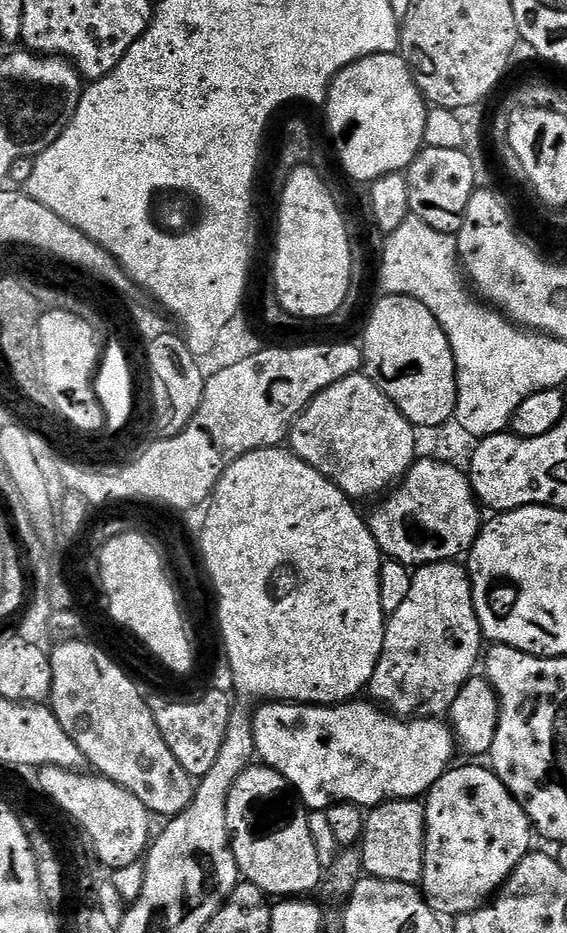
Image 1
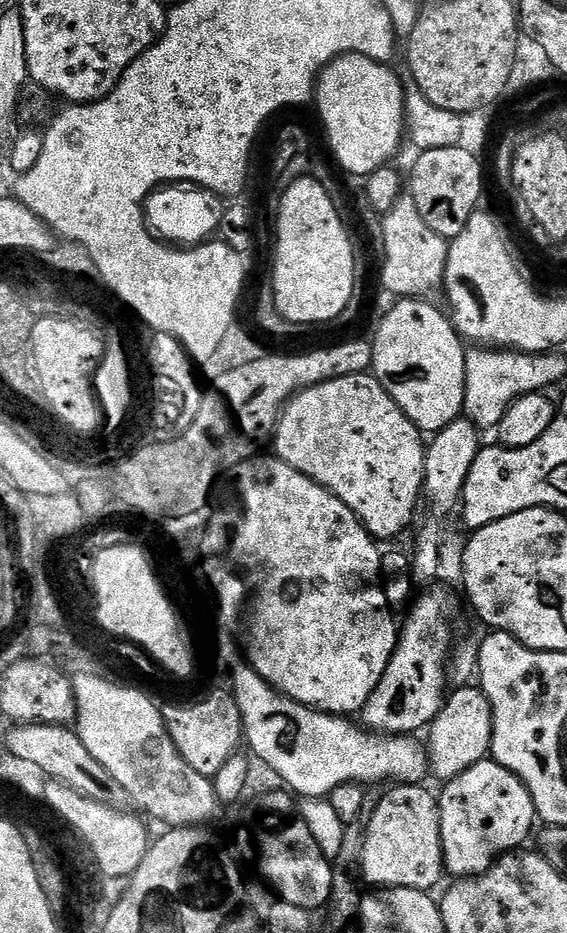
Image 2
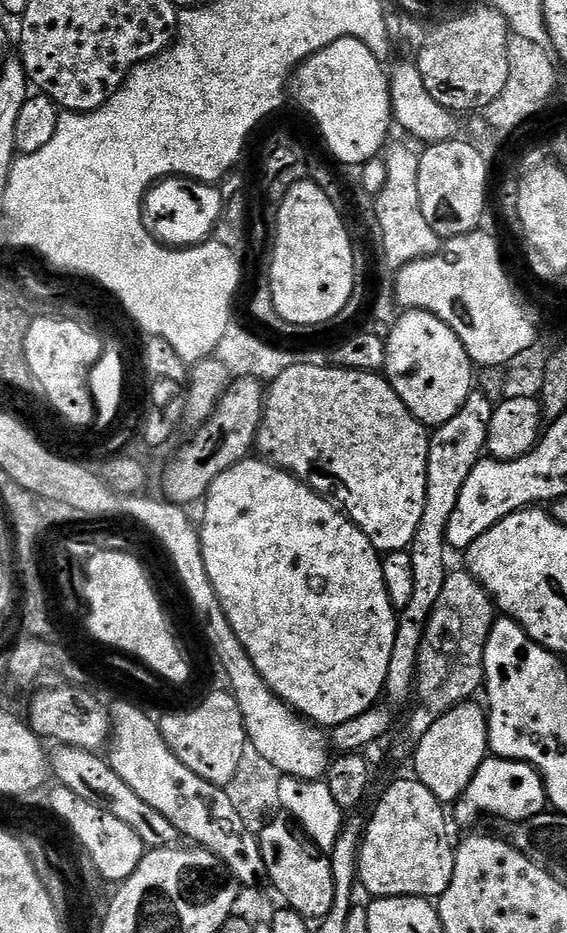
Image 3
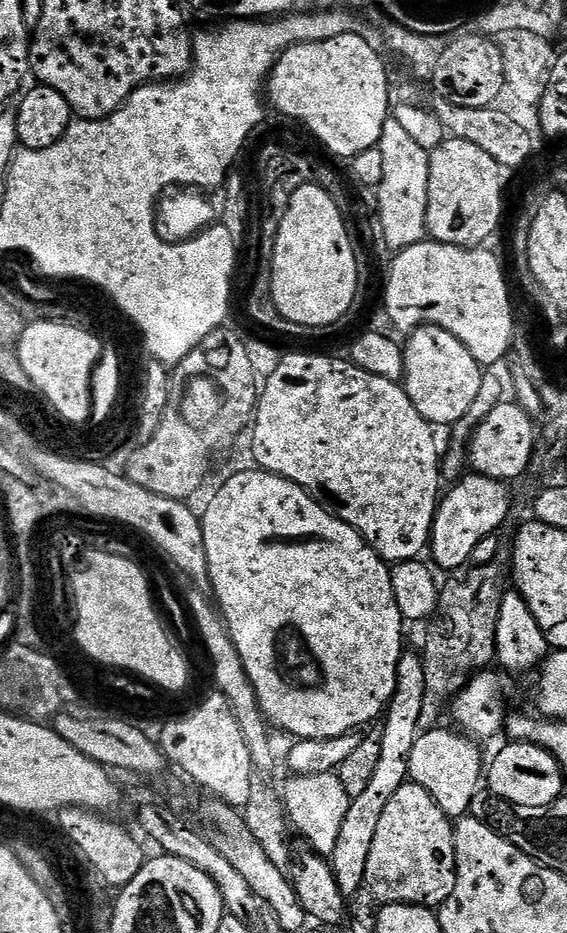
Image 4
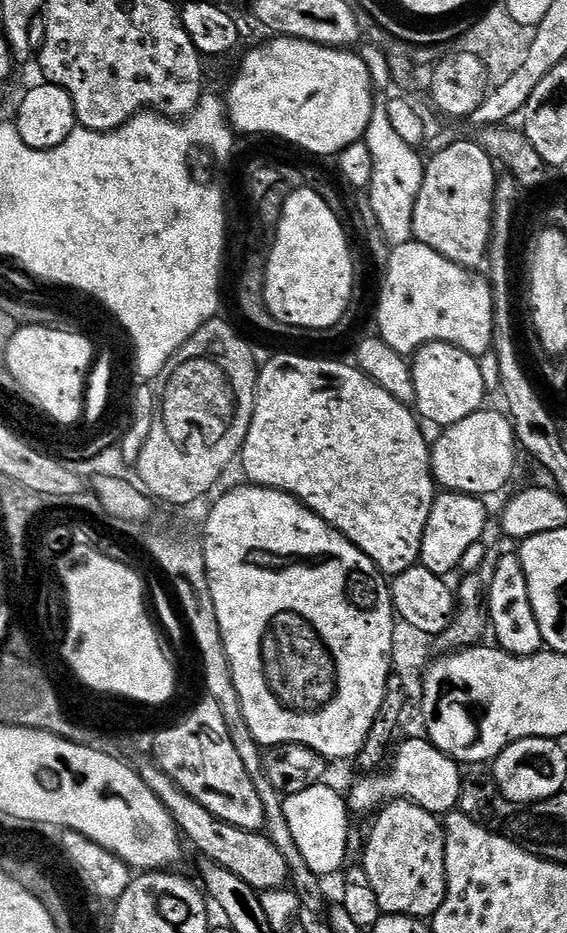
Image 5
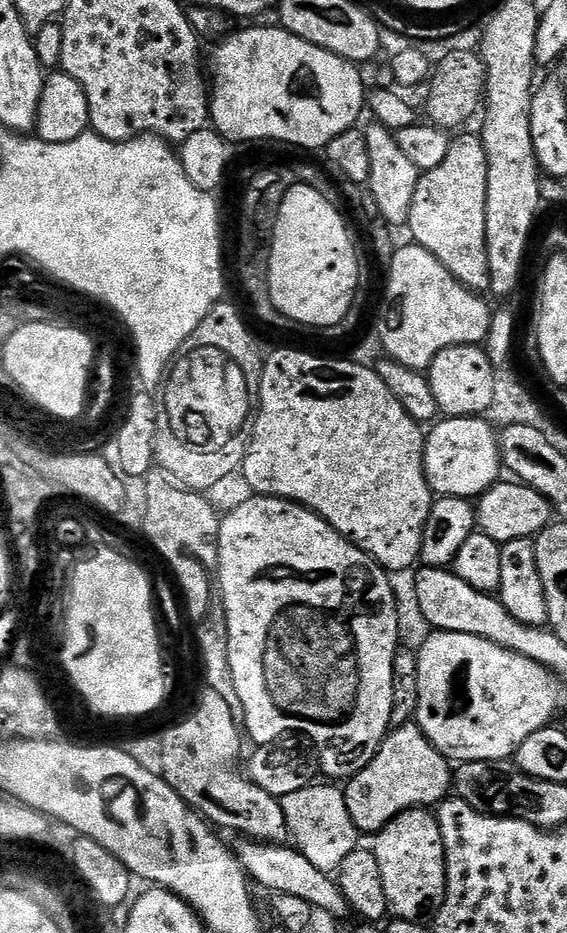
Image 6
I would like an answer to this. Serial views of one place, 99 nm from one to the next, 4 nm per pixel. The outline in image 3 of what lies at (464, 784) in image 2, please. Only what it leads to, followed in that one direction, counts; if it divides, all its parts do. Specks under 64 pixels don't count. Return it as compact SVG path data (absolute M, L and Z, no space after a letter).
M492 756L484 760L474 774L470 786L454 805L456 820L460 824L472 824L479 816L497 816L500 820L519 822L534 818L549 807L548 795L542 778L534 766L517 760L503 760Z

